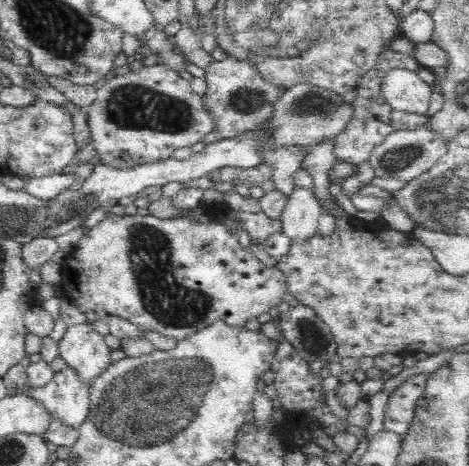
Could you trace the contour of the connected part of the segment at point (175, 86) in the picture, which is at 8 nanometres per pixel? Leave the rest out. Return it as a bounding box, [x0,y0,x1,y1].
[86,62,216,170]

